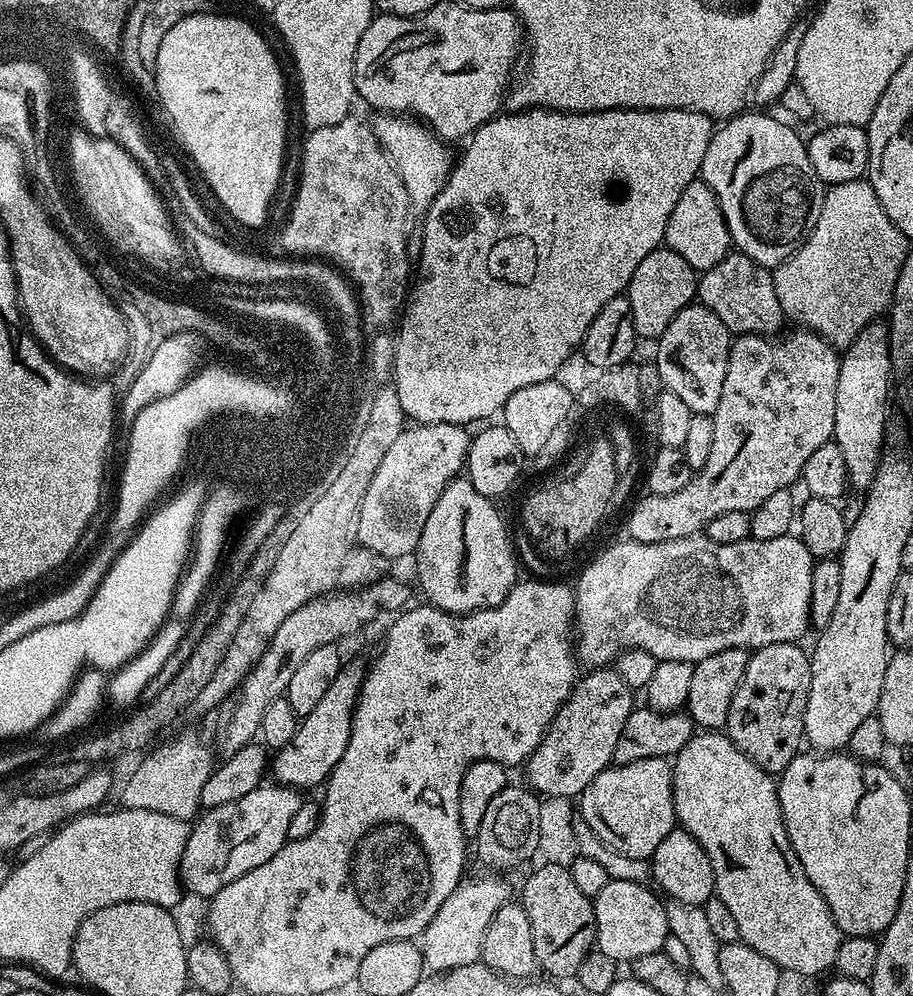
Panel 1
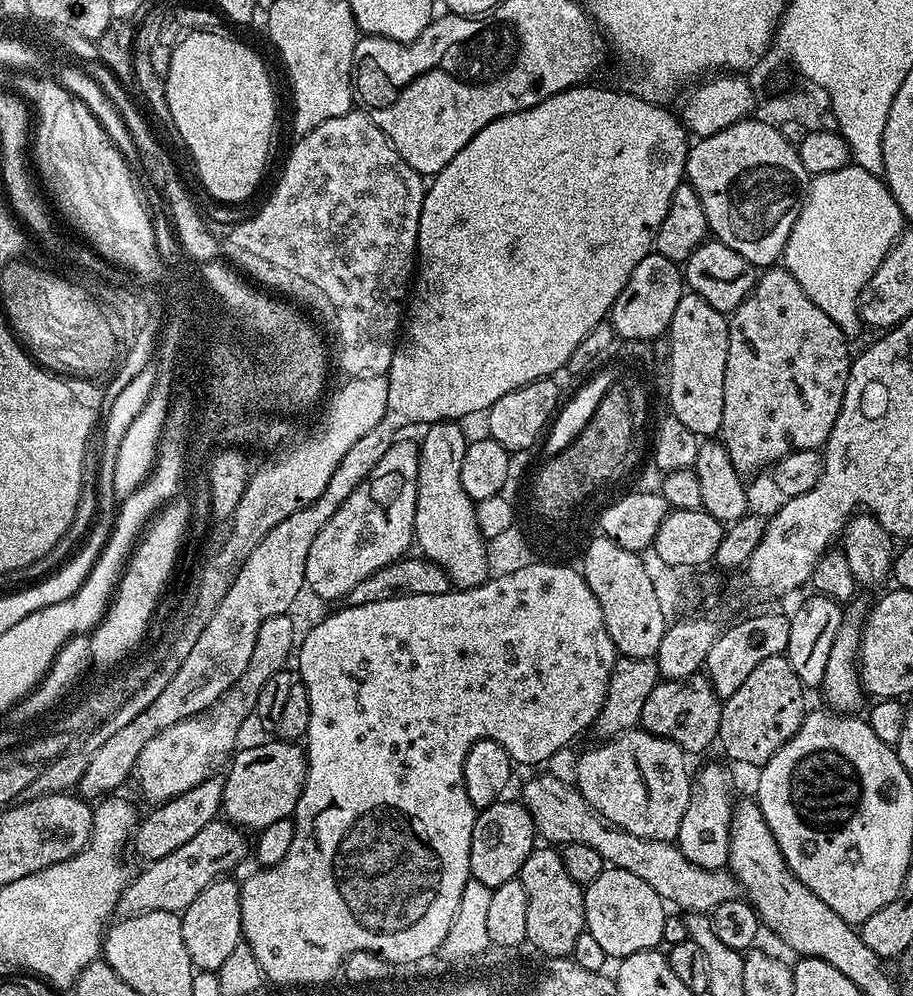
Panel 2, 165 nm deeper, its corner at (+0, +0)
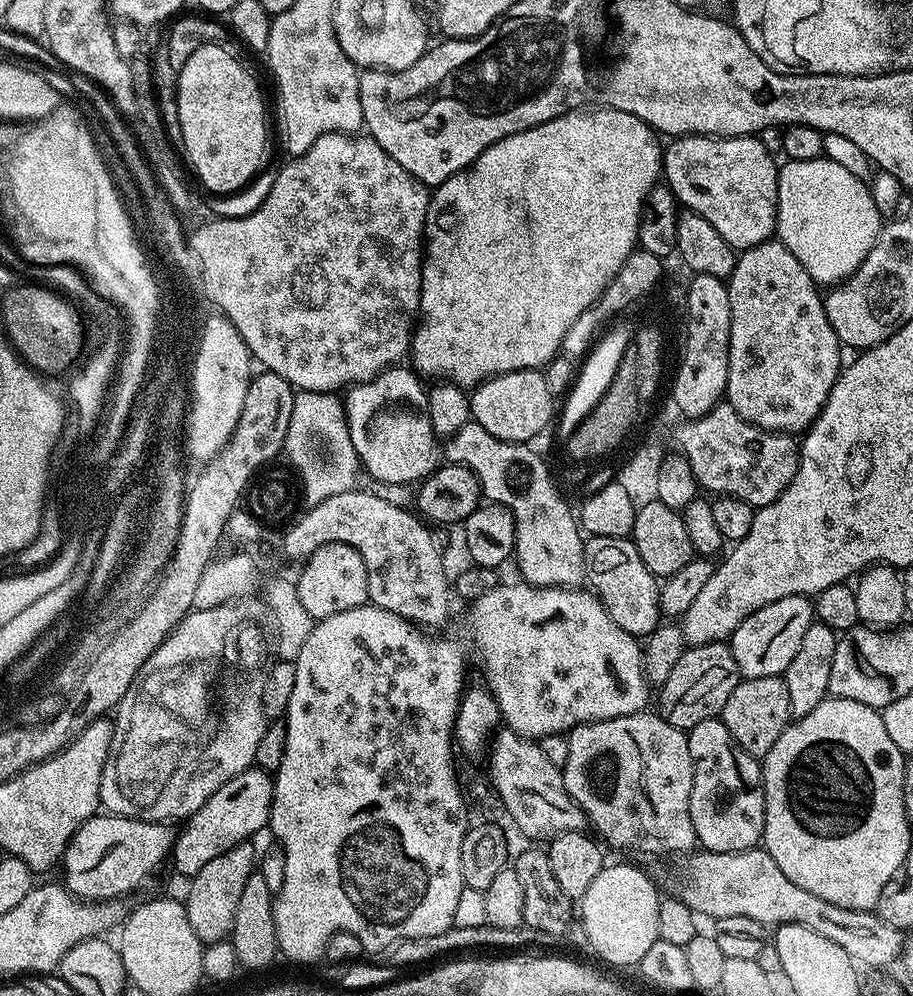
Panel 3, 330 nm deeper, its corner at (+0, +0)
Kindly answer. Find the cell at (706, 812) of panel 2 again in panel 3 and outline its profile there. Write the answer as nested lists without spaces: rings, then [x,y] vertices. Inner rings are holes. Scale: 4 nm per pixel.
[[[717,718],[698,722],[698,726],[687,729],[688,745],[690,746],[690,758],[692,759],[692,789],[690,790],[690,822],[694,822],[694,834],[697,845],[706,852],[745,852],[757,847],[764,838],[764,777],[762,775],[762,764],[757,757],[752,756],[746,750],[734,742],[730,730],[726,730],[723,719]]]

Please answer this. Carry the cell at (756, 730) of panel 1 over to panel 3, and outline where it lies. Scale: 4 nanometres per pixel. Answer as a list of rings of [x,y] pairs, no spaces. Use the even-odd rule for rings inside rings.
[[[783,676],[741,679],[740,684],[734,686],[734,694],[726,698],[722,719],[726,730],[730,730],[734,742],[738,742],[742,750],[754,757],[763,758],[770,746],[778,742],[778,738],[793,719],[790,710],[790,690],[786,690]]]

